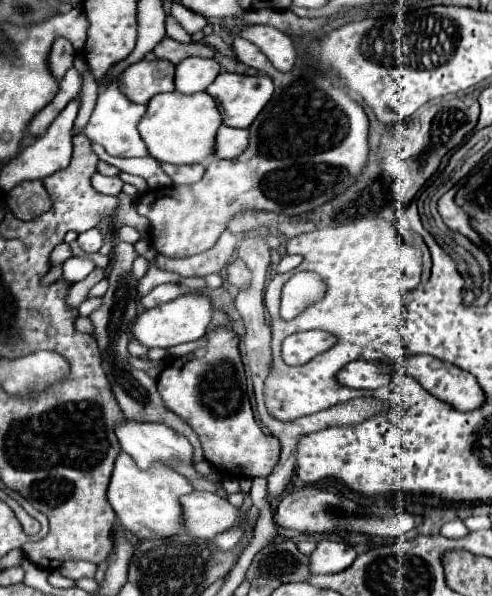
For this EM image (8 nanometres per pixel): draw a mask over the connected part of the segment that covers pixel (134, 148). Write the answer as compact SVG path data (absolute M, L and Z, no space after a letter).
M114 81L114 83L100 89L94 113L92 113L92 117L90 117L90 121L84 129L84 135L90 141L102 145L108 155L114 155L114 157L144 157L144 155L148 155L148 149L142 141L138 129L136 129L144 111L146 111L146 105L138 105L138 103L132 103L130 99L126 99L120 93L120 89Z

